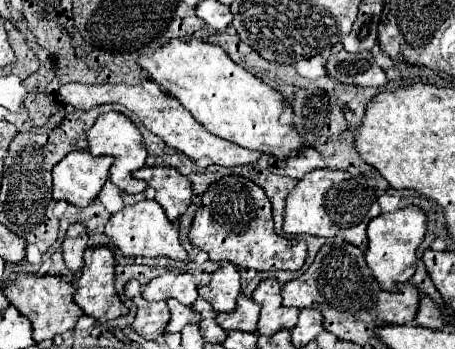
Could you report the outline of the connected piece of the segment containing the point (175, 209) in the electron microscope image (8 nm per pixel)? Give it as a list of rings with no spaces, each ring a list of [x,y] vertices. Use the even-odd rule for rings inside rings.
[[[155,166],[153,176],[147,182],[155,188],[155,202],[165,210],[171,222],[177,222],[179,216],[191,206],[193,188],[187,176],[183,176],[175,168]]]

